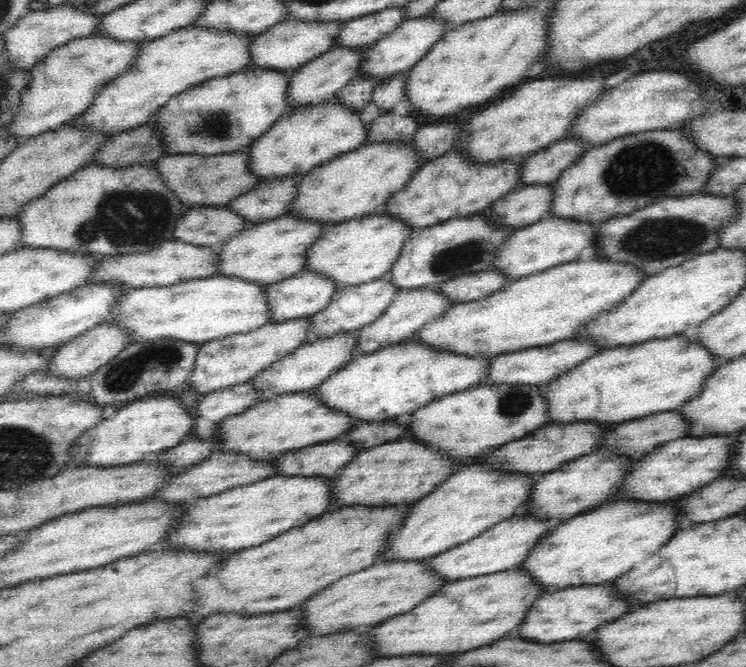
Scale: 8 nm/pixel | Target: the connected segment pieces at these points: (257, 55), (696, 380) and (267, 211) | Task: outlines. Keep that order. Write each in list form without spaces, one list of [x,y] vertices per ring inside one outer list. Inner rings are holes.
[[[286,18],[250,40],[250,57],[252,57],[250,66],[272,69],[290,76],[306,63],[331,51],[340,34],[340,26],[344,23],[344,21],[298,21]]]
[[[674,336],[670,338],[664,338],[662,340],[654,340],[650,342],[644,342],[636,346],[622,346],[620,348],[614,348],[606,351],[602,351],[586,360],[580,362],[578,367],[575,367],[572,371],[568,371],[567,374],[560,376],[558,379],[546,384],[542,387],[542,395],[546,397],[546,403],[548,403],[548,424],[554,423],[575,423],[578,421],[596,421],[596,423],[614,423],[622,424],[624,422],[641,419],[648,415],[655,415],[656,413],[663,413],[666,411],[676,411],[682,404],[686,404],[690,398],[694,398],[696,394],[702,392],[702,386],[705,385],[706,380],[724,364],[720,358],[716,355],[712,355],[710,351],[704,346],[701,346],[699,342],[693,342],[690,340],[690,336]]]
[[[300,176],[270,178],[256,189],[226,204],[226,209],[244,217],[251,226],[286,215]]]

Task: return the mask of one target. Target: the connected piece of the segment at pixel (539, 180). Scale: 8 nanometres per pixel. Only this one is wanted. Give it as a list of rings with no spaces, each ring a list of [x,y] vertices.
[[[566,138],[521,159],[520,184],[552,185],[558,176],[566,170],[574,160],[578,160],[589,148],[580,139]]]

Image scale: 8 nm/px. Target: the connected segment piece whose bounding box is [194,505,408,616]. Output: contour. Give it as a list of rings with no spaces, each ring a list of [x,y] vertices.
[[[406,505],[338,506],[304,526],[278,534],[262,546],[240,550],[222,566],[216,574],[216,582],[212,582],[210,576],[194,582],[194,588],[200,594],[196,614],[262,614],[300,606],[310,596],[333,586],[340,578],[378,563],[378,558],[388,548],[388,534],[400,528],[406,512]]]

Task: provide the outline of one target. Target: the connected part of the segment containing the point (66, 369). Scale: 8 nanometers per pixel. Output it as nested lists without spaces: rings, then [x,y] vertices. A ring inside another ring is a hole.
[[[103,323],[74,338],[62,348],[59,348],[58,352],[54,352],[47,370],[40,374],[46,374],[51,378],[70,378],[71,380],[90,378],[94,372],[112,362],[118,354],[131,345],[133,345],[133,342],[131,342],[131,338],[129,338],[129,334],[123,326],[117,326],[117,324],[108,326]]]

